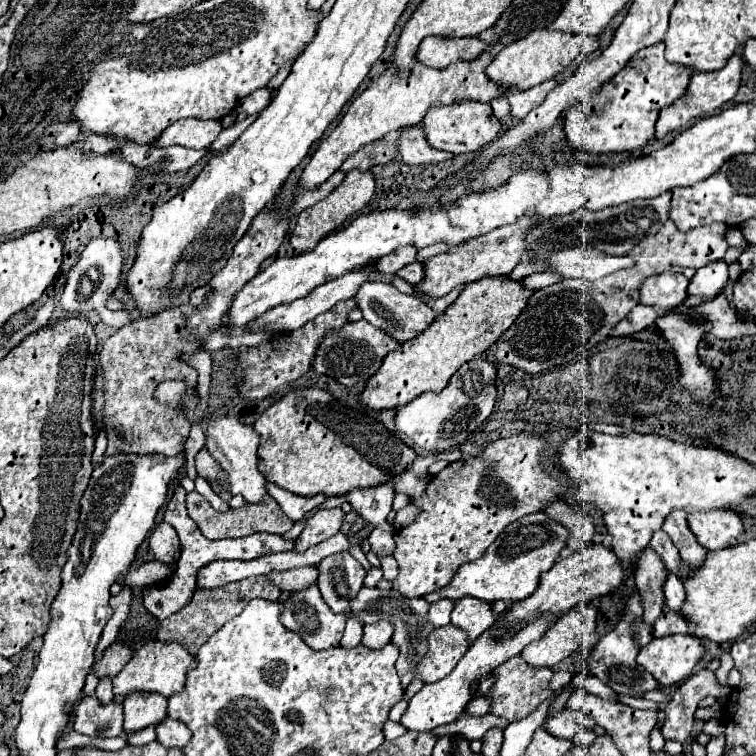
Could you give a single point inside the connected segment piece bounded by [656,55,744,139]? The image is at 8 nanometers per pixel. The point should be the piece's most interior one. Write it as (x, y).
(706, 92)

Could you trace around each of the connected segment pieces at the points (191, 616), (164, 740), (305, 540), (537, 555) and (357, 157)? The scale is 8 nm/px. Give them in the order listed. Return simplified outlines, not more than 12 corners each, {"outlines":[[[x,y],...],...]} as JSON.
{"outlines":[[[266,575],[216,589],[160,621],[158,637],[194,655],[250,599],[278,601]],[[166,717],[156,725],[156,741],[182,747],[190,729]],[[318,509],[298,537],[298,551],[336,535],[344,511]],[[542,513],[510,523],[428,603],[522,601],[568,529]],[[388,133],[346,157],[338,171],[366,171],[394,157],[394,135]]]}

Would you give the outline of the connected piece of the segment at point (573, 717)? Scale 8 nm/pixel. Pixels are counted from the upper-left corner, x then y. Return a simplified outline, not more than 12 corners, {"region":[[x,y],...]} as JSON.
{"region":[[564,709],[544,721],[544,729],[572,739],[594,721],[580,711]]}

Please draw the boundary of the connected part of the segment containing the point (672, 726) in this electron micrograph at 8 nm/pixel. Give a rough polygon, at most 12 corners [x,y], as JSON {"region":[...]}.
{"region":[[712,671],[688,677],[668,701],[662,735],[684,743],[706,695],[727,697]]}

